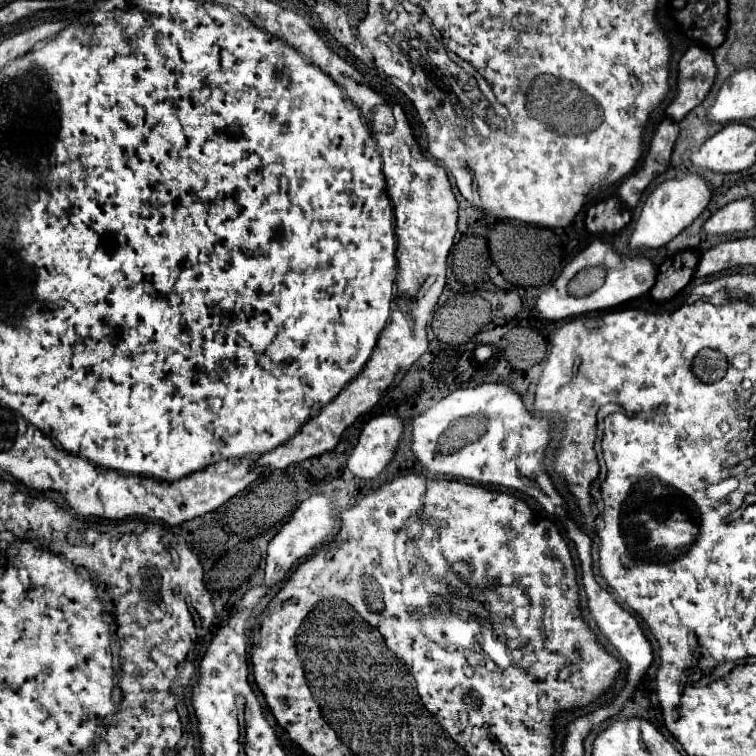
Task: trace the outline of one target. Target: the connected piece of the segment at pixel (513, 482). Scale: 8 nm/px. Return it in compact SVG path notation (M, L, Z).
M483 384L455 390L417 416L413 420L411 452L423 472L527 494L551 518L557 518L563 498L543 470L543 452L549 438L549 422L529 414L515 390L505 384Z

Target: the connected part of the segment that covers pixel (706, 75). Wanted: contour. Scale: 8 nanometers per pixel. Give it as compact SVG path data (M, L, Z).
M691 46L679 60L677 96L665 108L665 116L681 122L689 110L703 102L703 98L713 86L713 78L715 64L711 52L701 46Z

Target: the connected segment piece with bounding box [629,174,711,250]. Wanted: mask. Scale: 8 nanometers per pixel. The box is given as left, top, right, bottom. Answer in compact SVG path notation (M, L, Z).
M687 174L679 180L665 180L659 184L643 204L641 216L637 220L637 226L631 234L629 248L631 250L643 250L643 248L661 248L669 240L673 240L683 228L687 228L709 204L711 190L707 182L697 174Z

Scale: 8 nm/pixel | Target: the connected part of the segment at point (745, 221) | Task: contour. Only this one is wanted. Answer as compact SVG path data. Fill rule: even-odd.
M737 200L717 210L703 226L705 234L721 236L733 232L745 232L753 228L753 200Z

